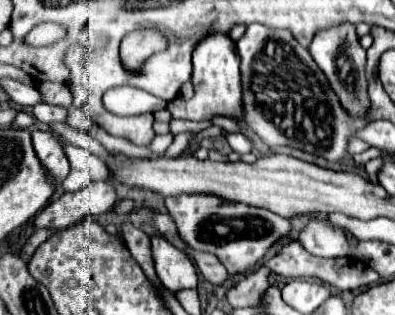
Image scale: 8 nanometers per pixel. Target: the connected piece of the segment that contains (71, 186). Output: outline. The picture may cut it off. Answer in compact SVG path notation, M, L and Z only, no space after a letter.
M66 143L68 147L68 161L70 161L70 173L68 177L62 181L62 187L64 191L78 191L82 189L82 185L88 185L90 181L104 181L110 177L110 171L106 167L104 161L100 161L96 155L92 155L90 151L82 149L82 147L76 147L76 145L70 145Z

